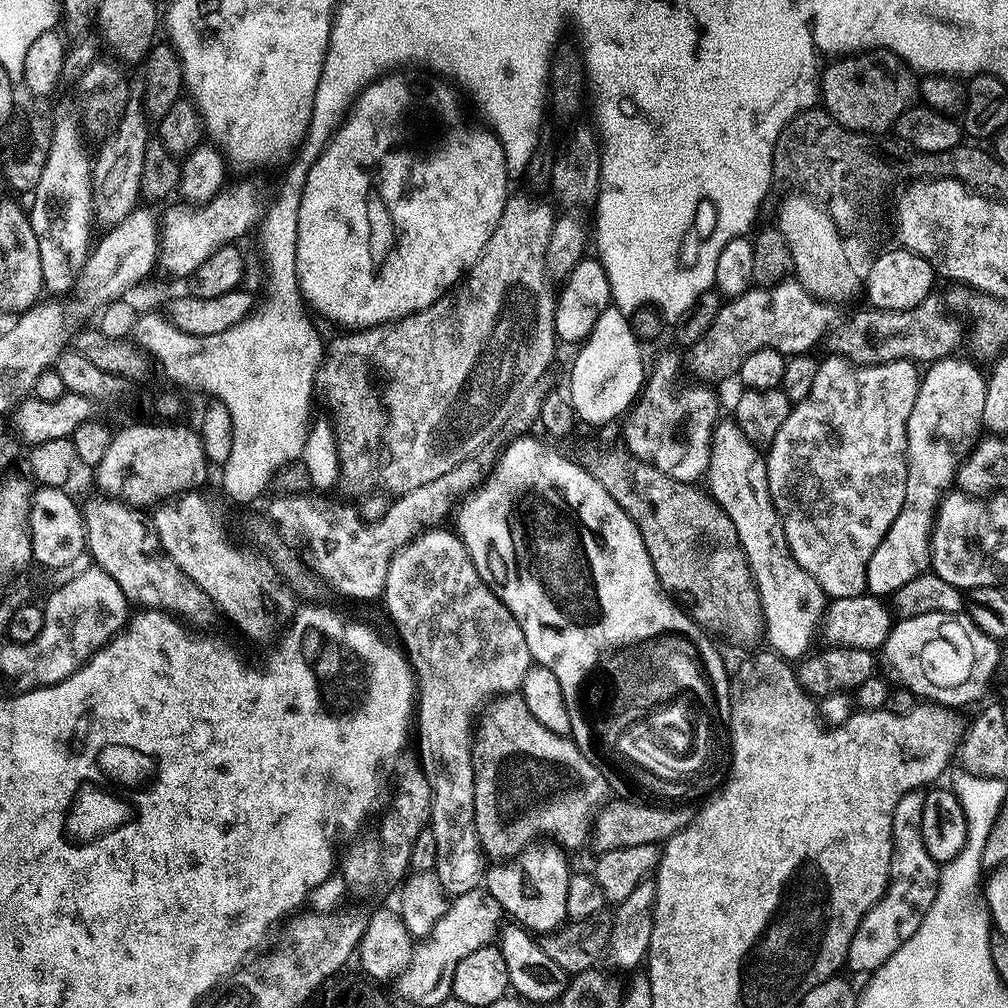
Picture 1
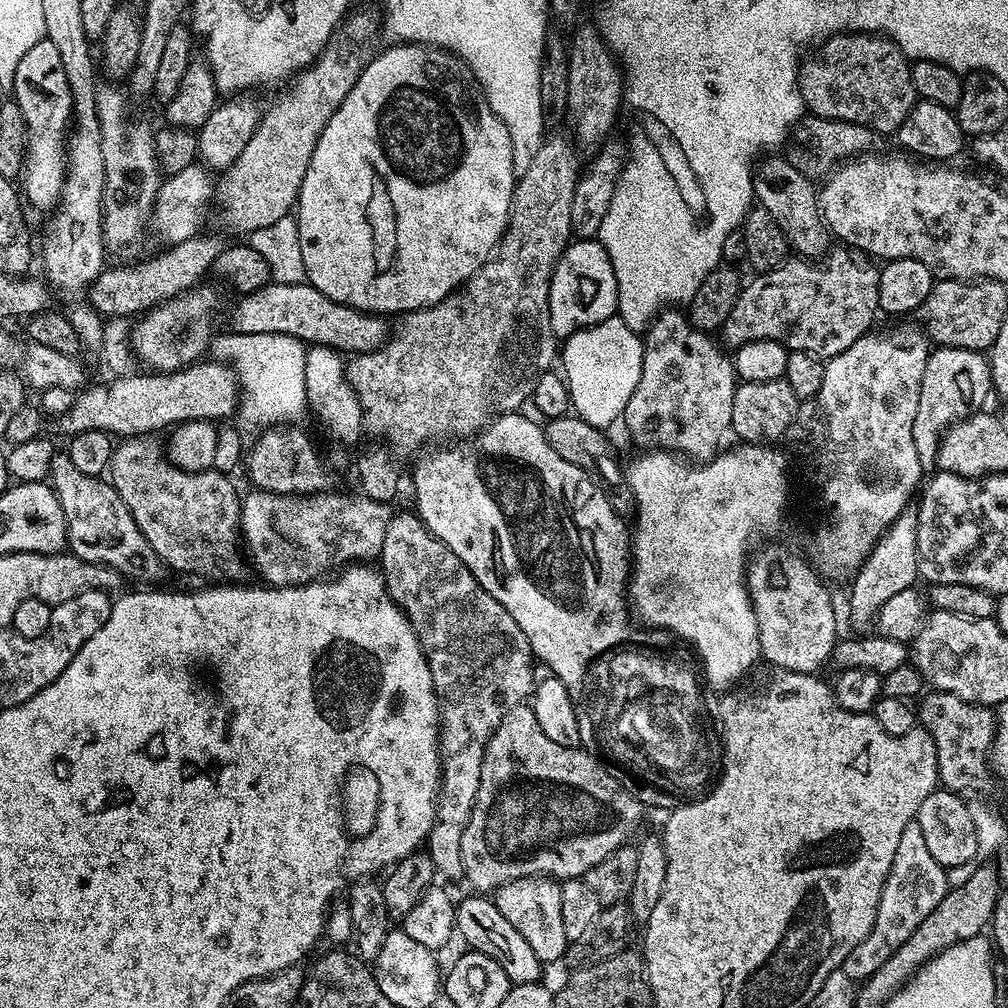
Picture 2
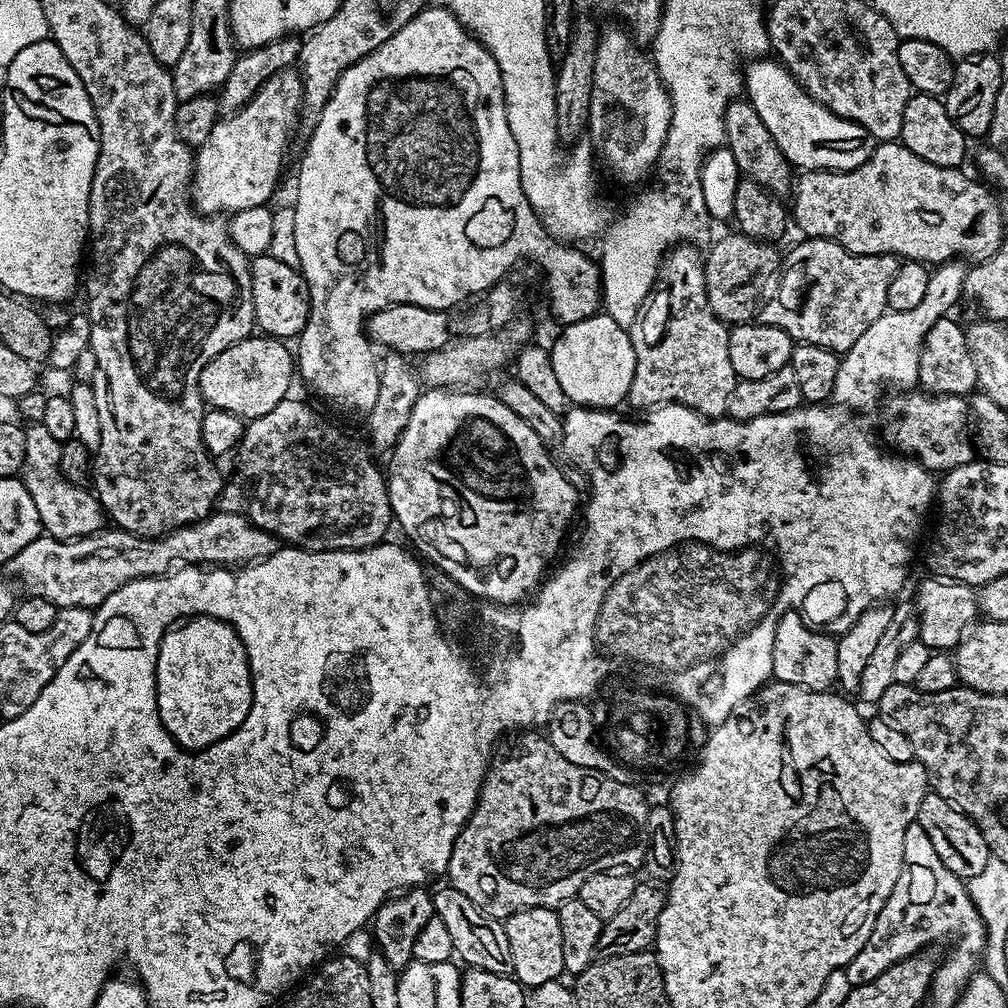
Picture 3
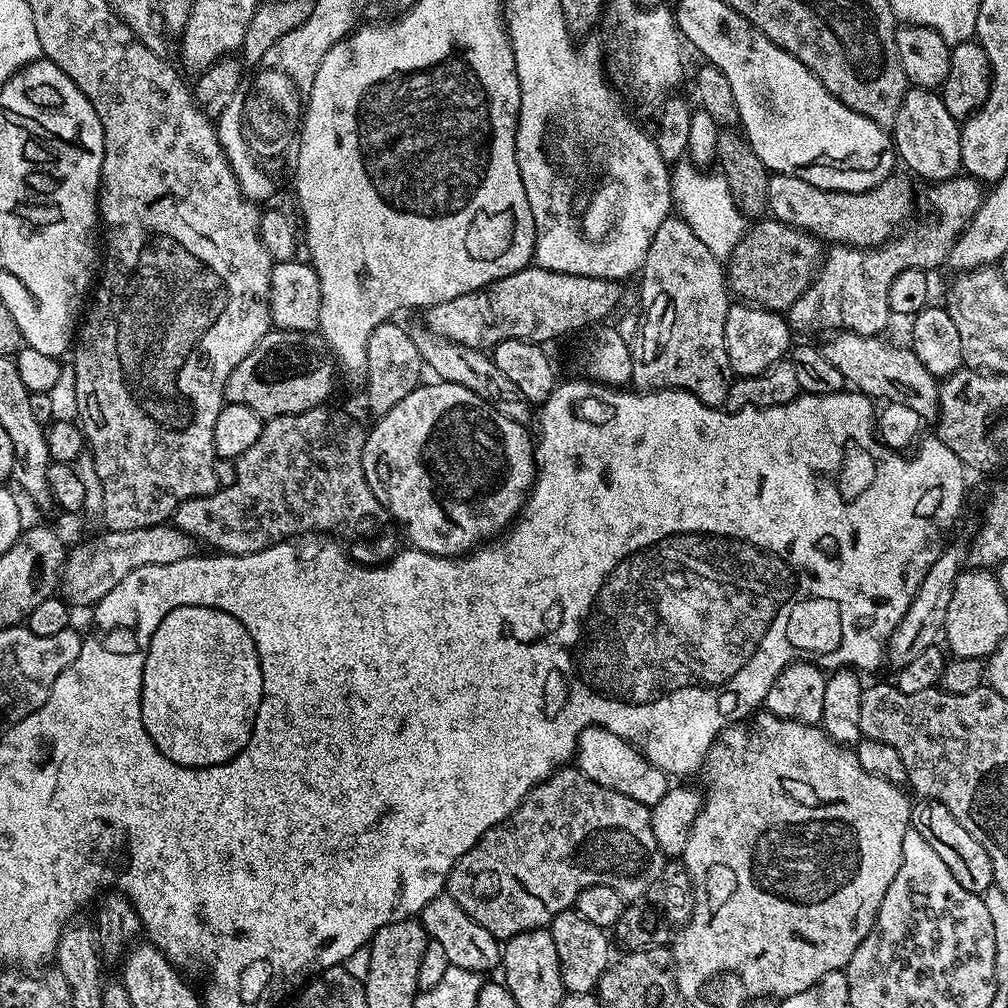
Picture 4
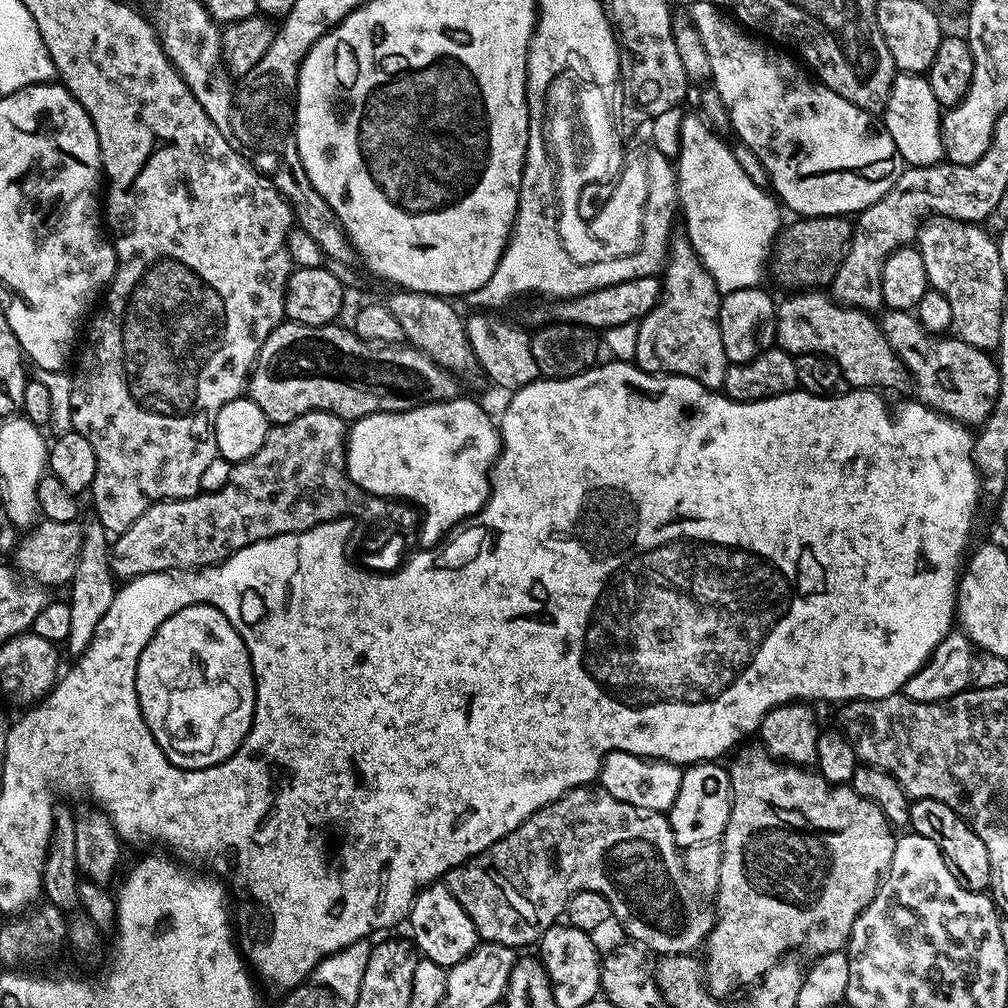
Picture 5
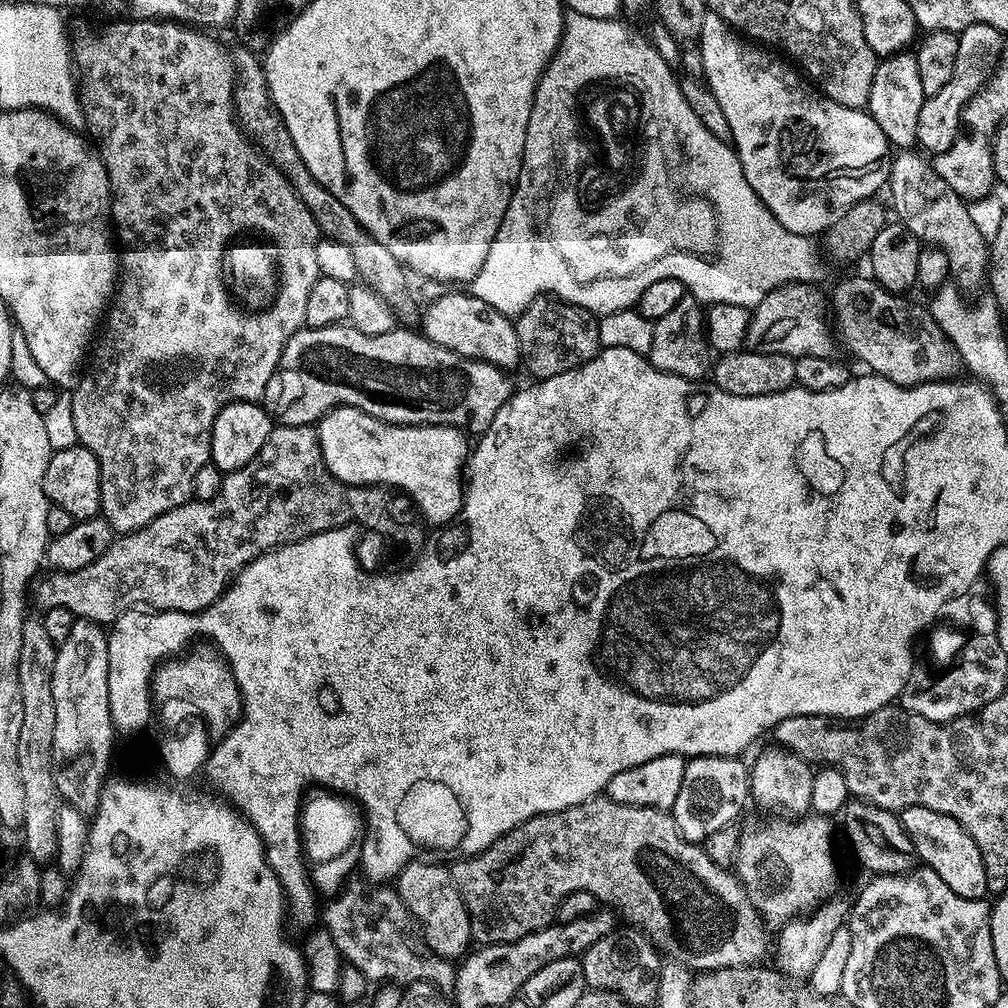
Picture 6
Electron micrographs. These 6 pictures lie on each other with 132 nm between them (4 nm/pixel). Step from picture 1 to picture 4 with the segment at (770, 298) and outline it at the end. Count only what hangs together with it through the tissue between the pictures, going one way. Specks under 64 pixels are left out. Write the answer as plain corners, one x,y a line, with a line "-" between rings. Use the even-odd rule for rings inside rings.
967,174
937,180
929,188
932,189
928,192
928,208
932,213
925,218
924,224
905,227
901,236
899,233
895,238
867,250
847,246
832,246
829,252
827,249
822,267
786,313
789,325
797,333
827,333
829,330
851,330
860,336
880,336
883,333
888,320
893,319
890,282
894,282
894,278
907,268
933,270
939,264
943,265
954,242
972,221
986,195
981,181

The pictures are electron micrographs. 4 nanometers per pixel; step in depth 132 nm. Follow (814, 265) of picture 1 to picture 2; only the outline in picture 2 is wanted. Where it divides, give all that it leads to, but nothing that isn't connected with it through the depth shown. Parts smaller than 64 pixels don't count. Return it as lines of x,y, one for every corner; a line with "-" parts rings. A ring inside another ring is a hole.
765,155
755,165
752,177
755,199
758,201
759,207
770,210
774,222
778,222
778,226
782,226
782,234
787,238
793,253
804,258
823,257
830,248
828,245
830,233
824,220
820,217
817,185
809,177
800,173
783,155
776,155

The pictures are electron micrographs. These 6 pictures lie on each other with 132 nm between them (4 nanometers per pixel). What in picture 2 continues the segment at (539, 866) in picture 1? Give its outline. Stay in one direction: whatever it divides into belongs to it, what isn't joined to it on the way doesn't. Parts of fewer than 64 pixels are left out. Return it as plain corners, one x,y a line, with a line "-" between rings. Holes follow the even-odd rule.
546,876
520,878
495,889
494,901
498,910
502,910
502,918
506,918
506,922
526,938
530,950
538,954
541,965
548,966
551,960
565,959
570,941
562,926
562,890
557,881

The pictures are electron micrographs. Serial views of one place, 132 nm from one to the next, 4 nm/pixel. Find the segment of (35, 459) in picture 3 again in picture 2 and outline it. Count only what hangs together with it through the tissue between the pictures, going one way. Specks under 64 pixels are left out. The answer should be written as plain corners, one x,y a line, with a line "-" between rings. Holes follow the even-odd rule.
56,454
52,457
50,486
64,511
68,548
73,556
103,564
126,578
152,580
159,574
162,569
160,556
150,542
146,542
146,534
138,530
126,502
118,498
118,490
114,490
111,482
98,476
84,476
82,470
74,470
74,462
70,462
66,454

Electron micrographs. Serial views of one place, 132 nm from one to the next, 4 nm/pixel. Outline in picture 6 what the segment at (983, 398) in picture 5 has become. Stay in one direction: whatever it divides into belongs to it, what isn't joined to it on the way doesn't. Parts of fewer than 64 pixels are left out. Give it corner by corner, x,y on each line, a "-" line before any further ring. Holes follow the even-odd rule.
871,275
848,276
836,289
830,292
830,308
834,313
834,324
838,336
848,343
848,348
877,376
885,376
890,382
912,388
915,384
934,384
948,382
962,372
960,355
955,346
946,338
946,334
938,326
931,311
914,301
907,295
888,292
872,279

